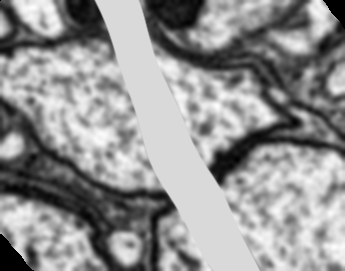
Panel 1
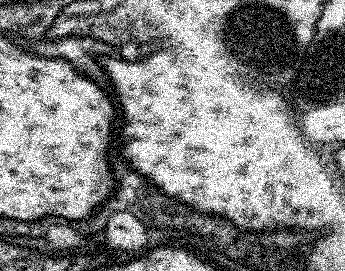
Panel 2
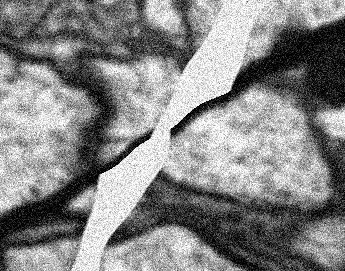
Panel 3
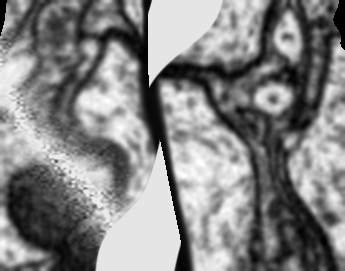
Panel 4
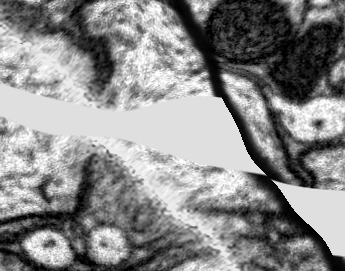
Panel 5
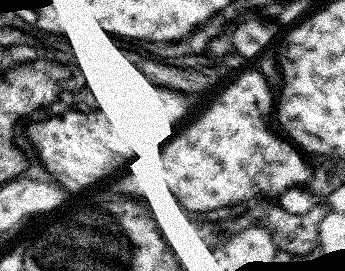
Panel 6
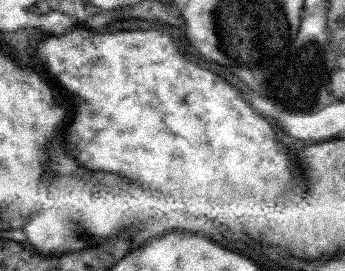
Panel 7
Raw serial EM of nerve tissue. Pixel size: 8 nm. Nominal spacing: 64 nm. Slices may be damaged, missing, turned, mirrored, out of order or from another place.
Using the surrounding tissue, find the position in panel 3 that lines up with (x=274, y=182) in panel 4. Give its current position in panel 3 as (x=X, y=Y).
(x=198, y=212)

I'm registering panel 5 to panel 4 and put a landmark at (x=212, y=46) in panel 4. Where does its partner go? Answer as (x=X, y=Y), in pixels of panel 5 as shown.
(x=75, y=156)

